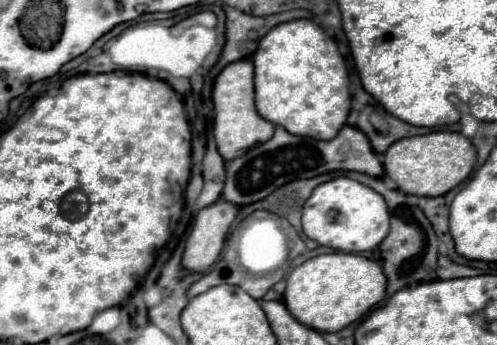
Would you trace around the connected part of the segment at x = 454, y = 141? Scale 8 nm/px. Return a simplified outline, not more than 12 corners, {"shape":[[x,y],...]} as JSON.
{"shape":[[433,131],[393,143],[401,191],[439,197],[471,175],[475,147]]}

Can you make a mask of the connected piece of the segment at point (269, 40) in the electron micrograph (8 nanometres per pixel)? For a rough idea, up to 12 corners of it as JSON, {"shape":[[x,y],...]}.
{"shape":[[311,19],[279,23],[253,55],[259,115],[333,139],[349,77]]}

